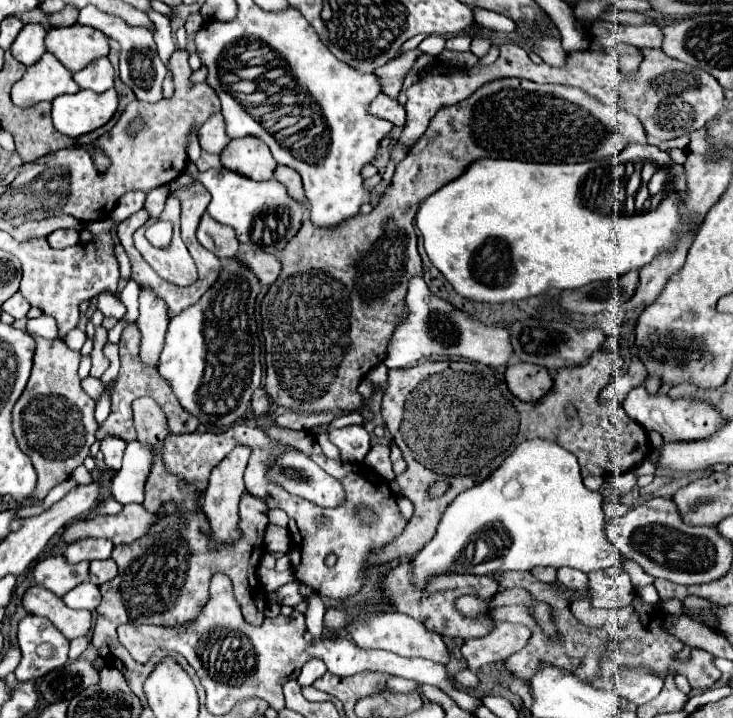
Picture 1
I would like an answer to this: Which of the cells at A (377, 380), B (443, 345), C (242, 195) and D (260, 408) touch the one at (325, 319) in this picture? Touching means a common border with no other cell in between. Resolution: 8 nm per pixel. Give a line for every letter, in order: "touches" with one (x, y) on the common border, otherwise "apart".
A: touches (373, 369)
B: touches (402, 314)
C: touches (294, 236)
D: touches (266, 394)

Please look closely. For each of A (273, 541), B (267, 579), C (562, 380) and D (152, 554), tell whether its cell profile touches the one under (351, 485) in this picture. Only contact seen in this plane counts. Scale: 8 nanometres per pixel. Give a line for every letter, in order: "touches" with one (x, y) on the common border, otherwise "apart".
A: touches (290, 536)
B: touches (294, 575)
C: touches (379, 547)
D: touches (259, 498)

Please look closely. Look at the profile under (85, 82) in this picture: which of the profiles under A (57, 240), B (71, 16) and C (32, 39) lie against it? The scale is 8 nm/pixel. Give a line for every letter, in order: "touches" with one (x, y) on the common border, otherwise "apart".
A: apart
B: apart
C: apart

